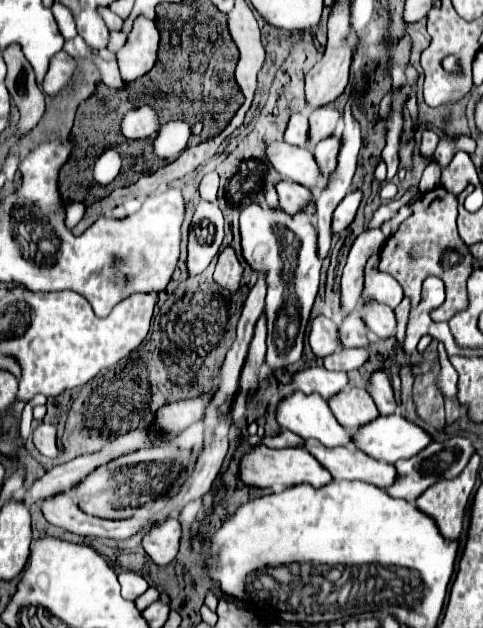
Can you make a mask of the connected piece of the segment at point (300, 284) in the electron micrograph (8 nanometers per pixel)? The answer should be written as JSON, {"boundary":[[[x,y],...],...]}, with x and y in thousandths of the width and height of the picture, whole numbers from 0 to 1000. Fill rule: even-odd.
{"boundary":[[[511,322],[499,331],[499,392],[507,414],[536,433],[553,436],[553,586],[557,592],[582,589],[590,580],[611,580],[627,567],[627,545],[636,529],[640,500],[660,465],[665,414],[656,411],[652,363],[640,341],[611,344],[586,334],[540,331],[532,322]],[[594,379],[594,417],[586,401],[586,382]]]}

